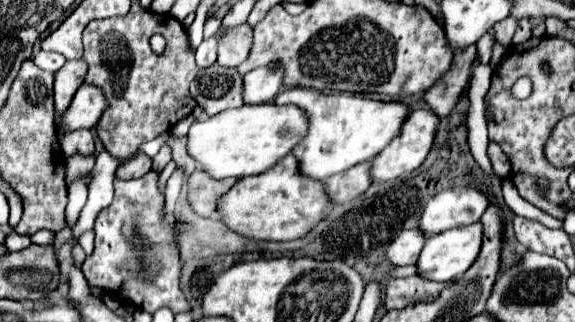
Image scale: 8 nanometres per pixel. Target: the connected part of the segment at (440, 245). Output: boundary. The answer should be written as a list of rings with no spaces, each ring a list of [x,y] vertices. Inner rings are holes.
[[[471,223],[471,225],[459,227],[459,229],[449,229],[449,231],[443,231],[439,235],[427,237],[427,241],[421,249],[421,255],[417,259],[417,275],[423,277],[423,279],[441,281],[441,283],[447,283],[447,281],[461,277],[473,265],[475,257],[479,255],[481,233],[483,233],[481,225]]]

